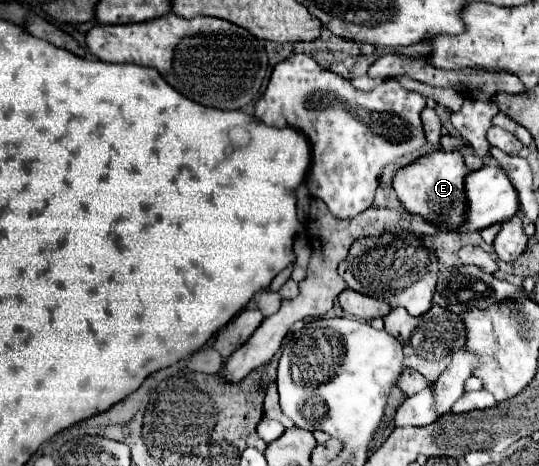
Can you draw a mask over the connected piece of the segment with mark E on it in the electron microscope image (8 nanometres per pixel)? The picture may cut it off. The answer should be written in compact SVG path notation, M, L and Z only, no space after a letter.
M435 150L419 158L415 164L399 170L393 178L393 188L407 212L425 218L427 222L431 222L441 230L459 232L467 214L467 198L465 198L467 172L469 170L465 166L465 160L457 150L455 152Z

